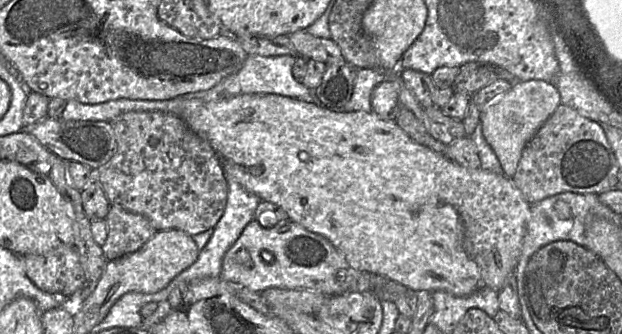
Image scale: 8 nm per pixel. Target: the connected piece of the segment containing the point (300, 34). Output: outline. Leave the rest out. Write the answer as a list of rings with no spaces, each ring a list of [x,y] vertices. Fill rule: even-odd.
[[[298,30],[287,36],[300,57],[325,64],[345,61],[338,45],[332,39],[314,37],[306,30]]]

